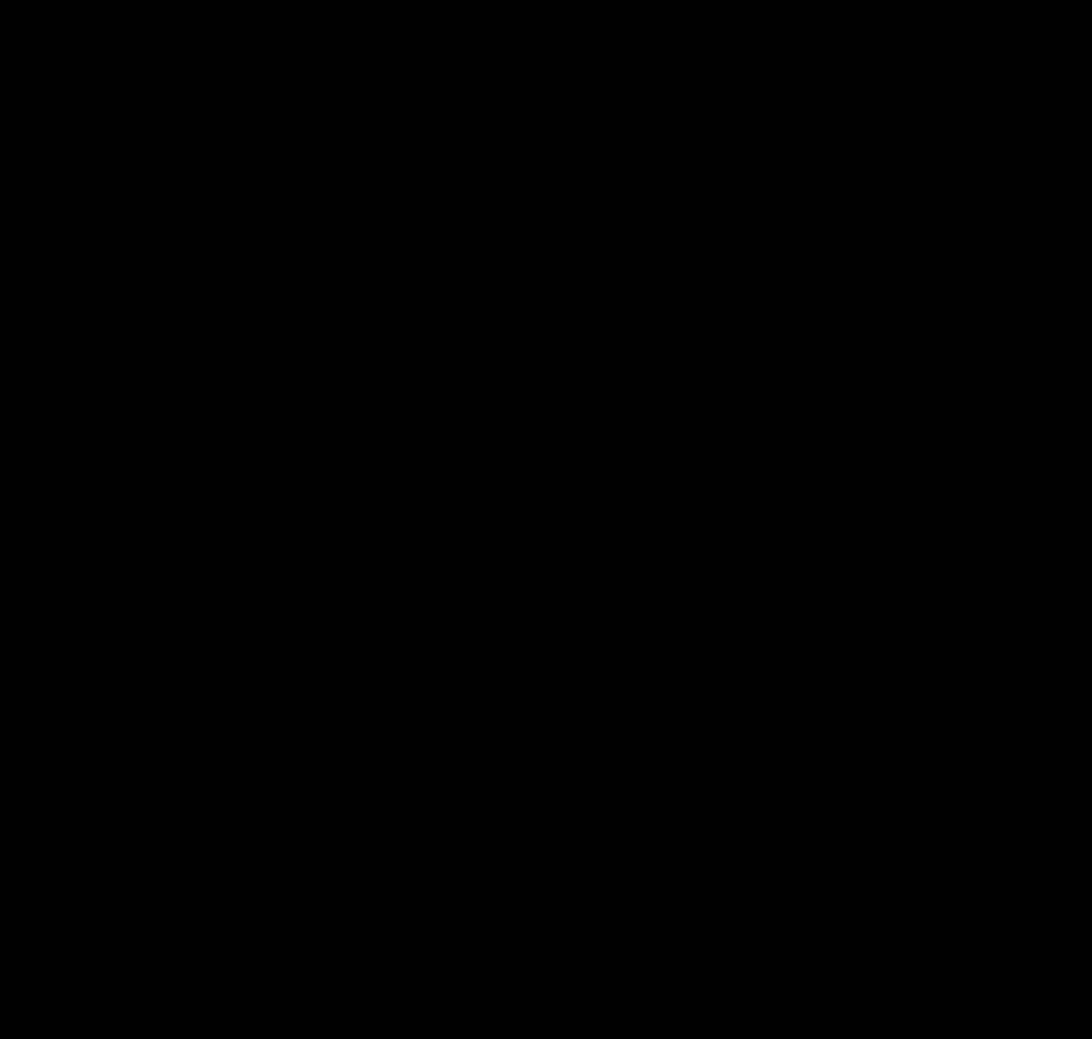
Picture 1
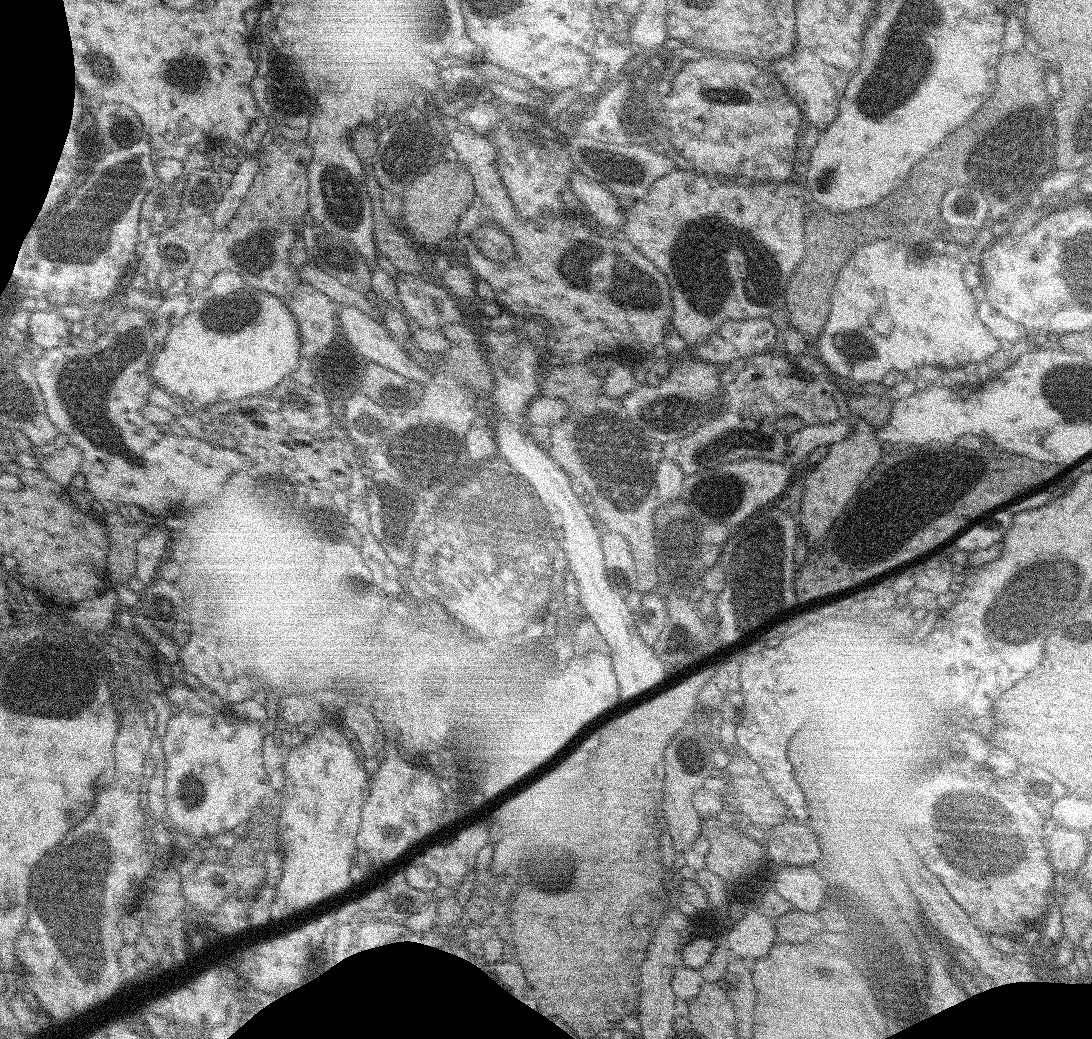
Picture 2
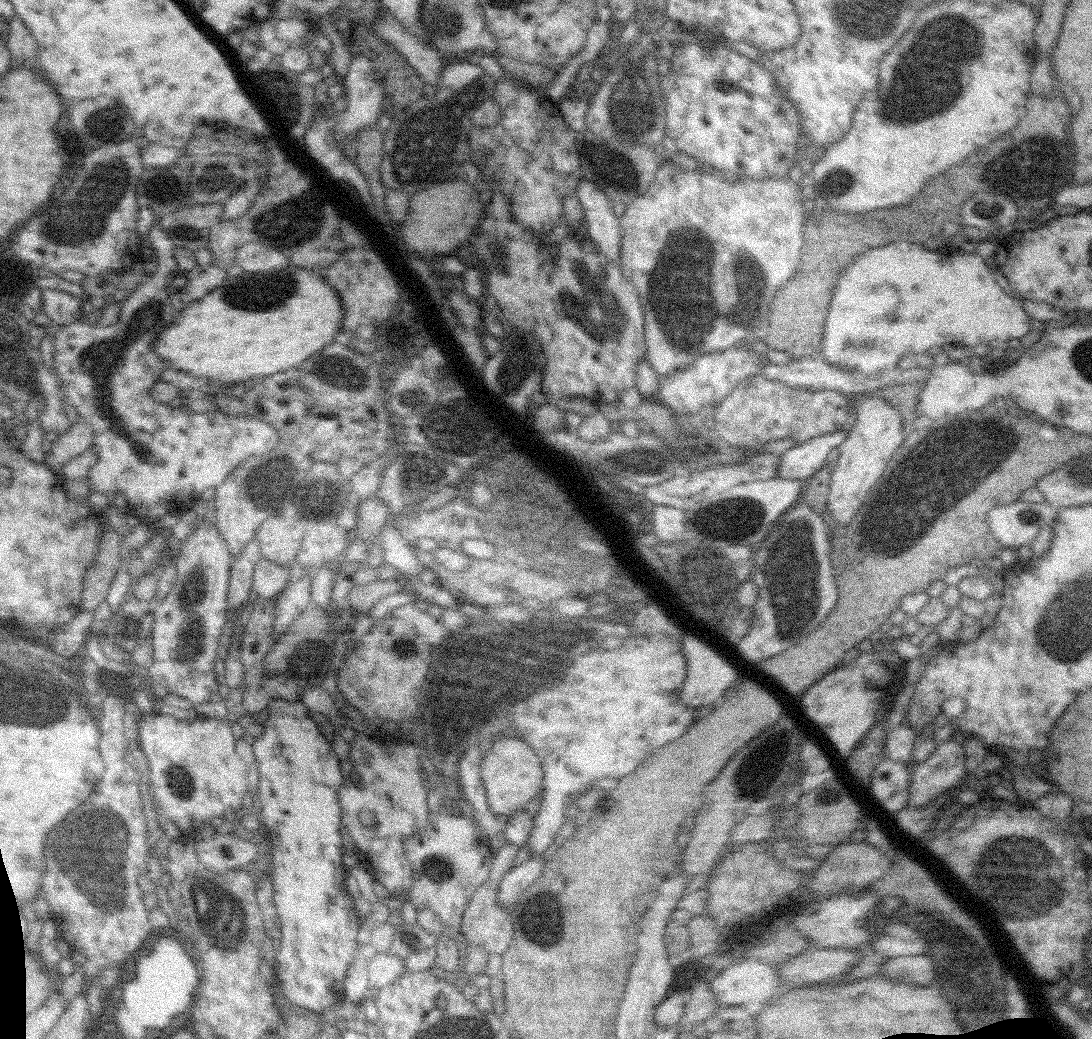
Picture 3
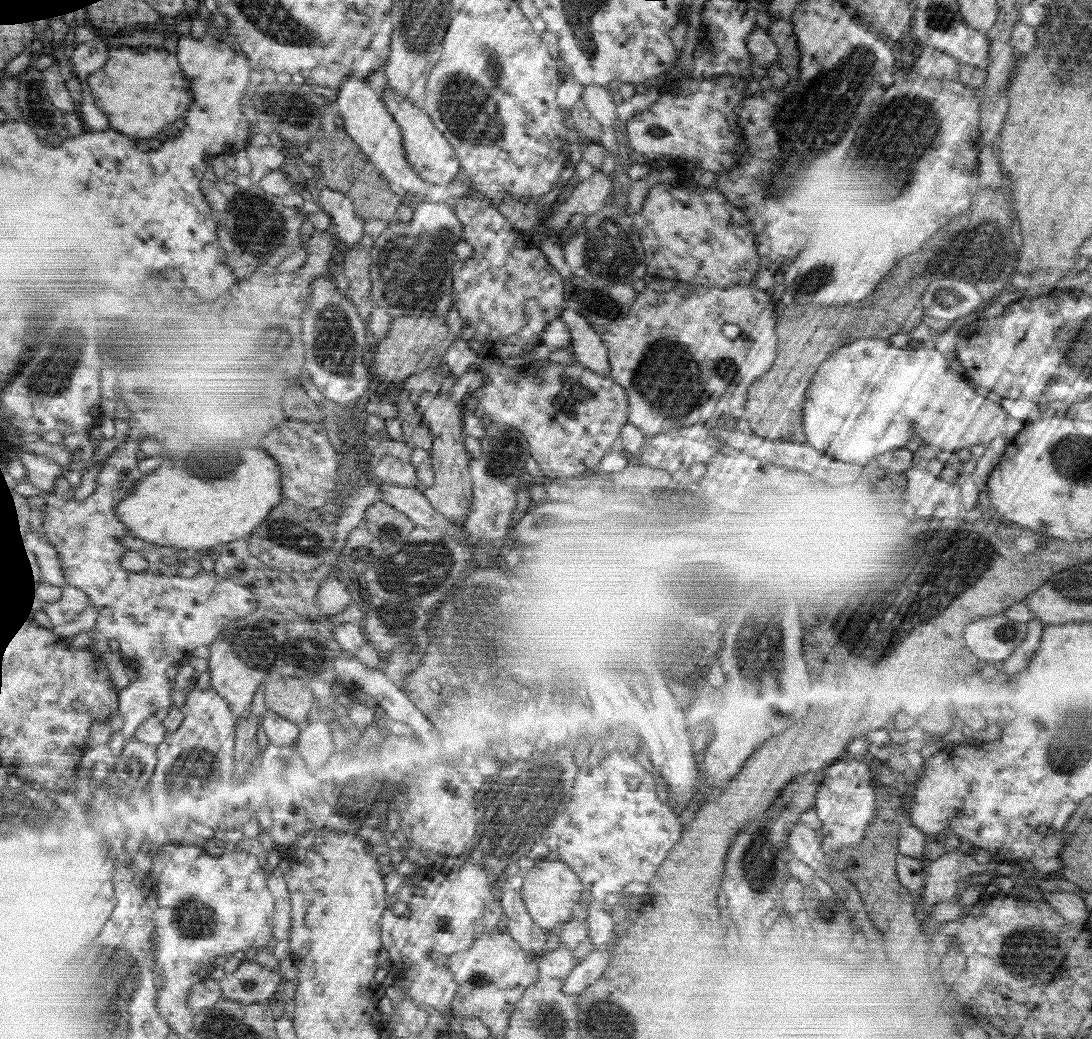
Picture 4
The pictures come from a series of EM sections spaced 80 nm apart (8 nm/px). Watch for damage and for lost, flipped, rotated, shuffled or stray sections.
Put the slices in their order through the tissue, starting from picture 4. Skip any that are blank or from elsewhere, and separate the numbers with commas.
4, 3, 2

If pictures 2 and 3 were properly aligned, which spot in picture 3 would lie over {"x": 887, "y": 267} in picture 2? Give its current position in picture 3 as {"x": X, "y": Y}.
{"x": 899, "y": 266}

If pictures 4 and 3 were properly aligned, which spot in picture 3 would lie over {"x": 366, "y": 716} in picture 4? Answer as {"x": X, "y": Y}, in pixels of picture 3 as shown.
{"x": 355, "y": 561}

